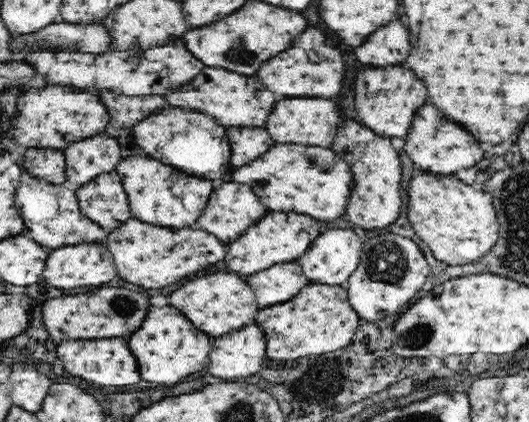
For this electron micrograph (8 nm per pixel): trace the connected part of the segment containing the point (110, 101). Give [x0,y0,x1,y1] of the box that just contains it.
[80,89,166,158]

